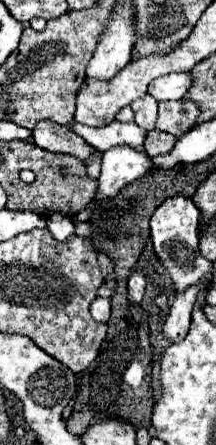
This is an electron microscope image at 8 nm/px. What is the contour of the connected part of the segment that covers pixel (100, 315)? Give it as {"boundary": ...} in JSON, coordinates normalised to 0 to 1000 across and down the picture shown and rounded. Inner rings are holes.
{"boundary":[[[440,670],[431,683],[421,683],[421,710],[431,710],[431,719],[449,719],[449,724],[495,724],[505,706],[514,706],[514,683],[505,683],[505,674],[495,674],[495,670]]]}

